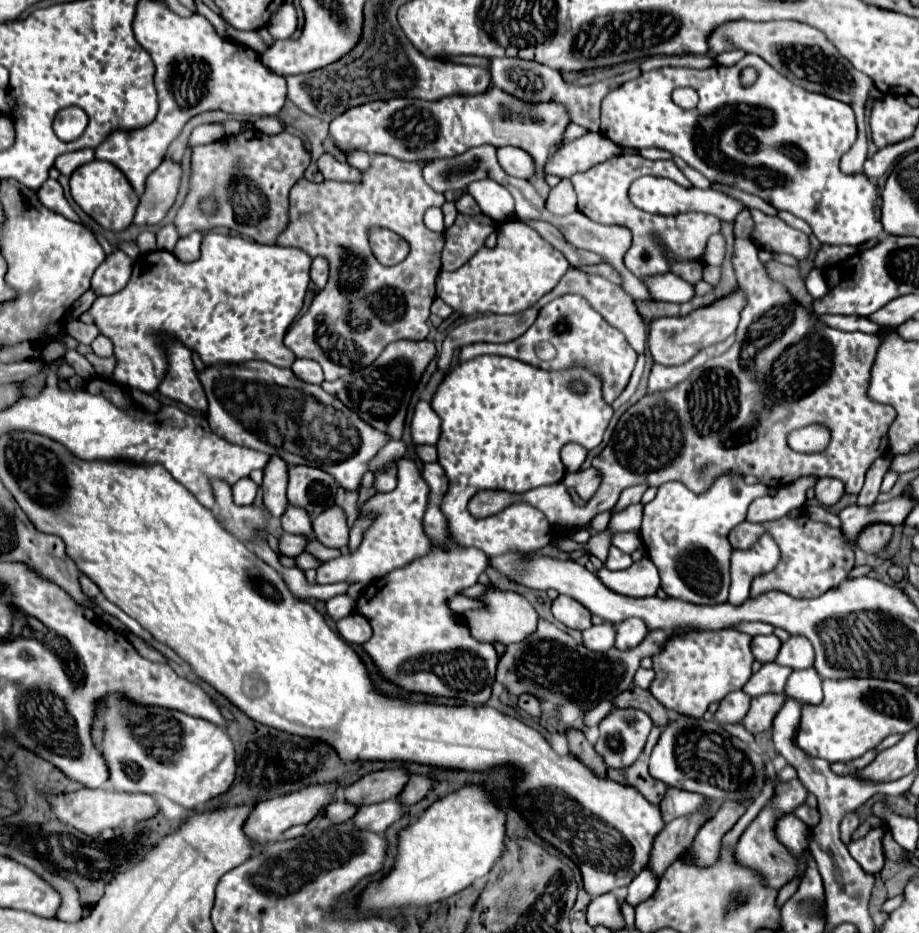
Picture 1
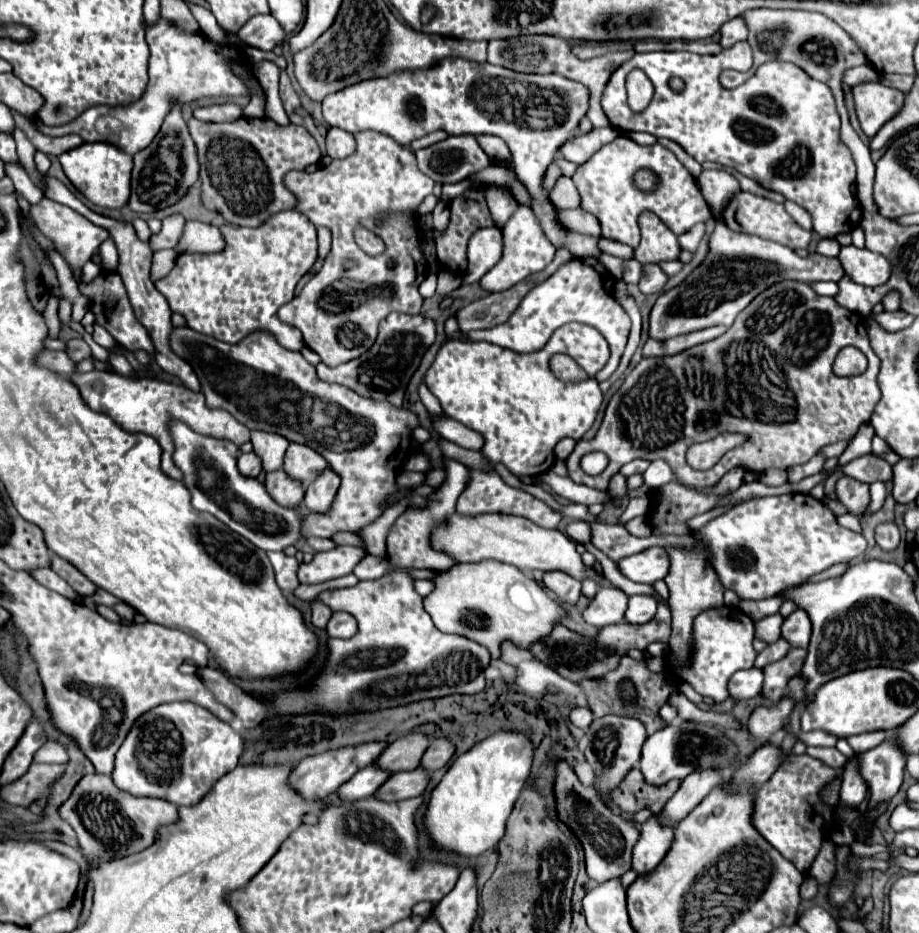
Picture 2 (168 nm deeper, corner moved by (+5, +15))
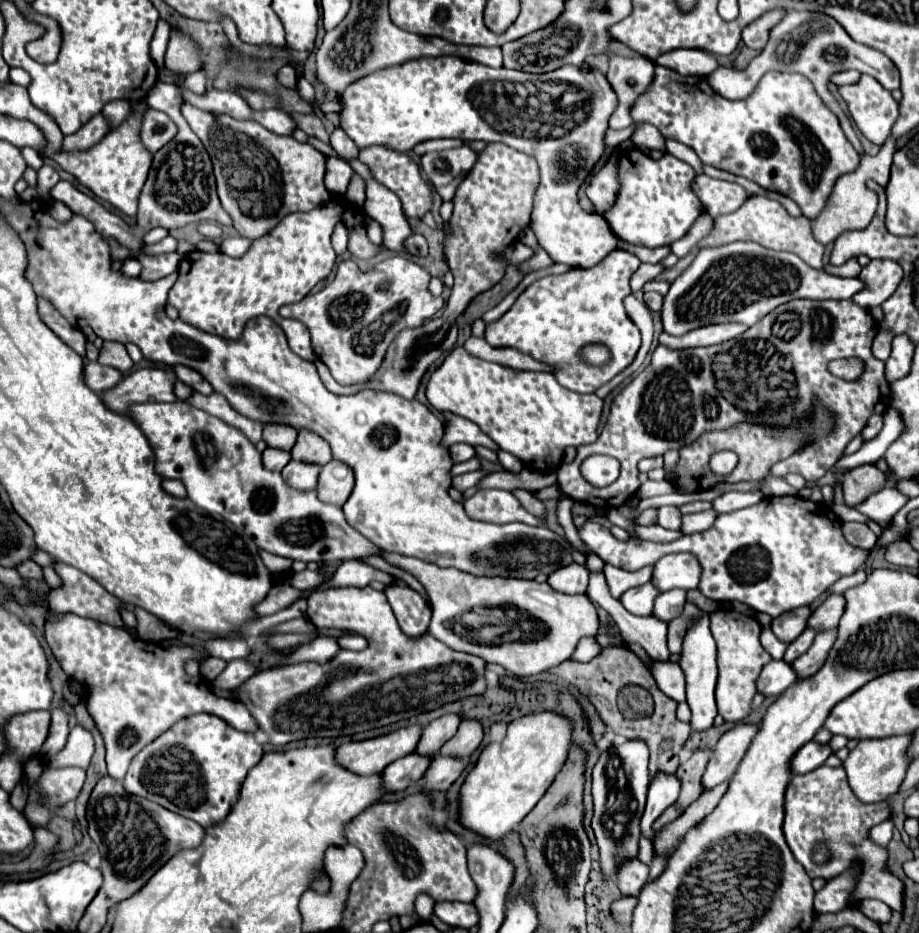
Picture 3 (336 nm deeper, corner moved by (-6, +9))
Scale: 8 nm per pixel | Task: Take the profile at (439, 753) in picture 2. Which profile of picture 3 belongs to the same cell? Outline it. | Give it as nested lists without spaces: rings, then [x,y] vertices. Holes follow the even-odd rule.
[[[462,721],[456,735],[442,747],[442,755],[468,759],[482,743],[482,725],[478,721]]]

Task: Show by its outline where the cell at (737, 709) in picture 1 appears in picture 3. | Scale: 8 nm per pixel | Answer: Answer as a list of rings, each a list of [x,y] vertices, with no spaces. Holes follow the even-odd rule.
[[[770,661],[756,681],[756,691],[764,697],[778,697],[792,683],[796,683],[796,673],[792,673],[792,667],[784,661]]]

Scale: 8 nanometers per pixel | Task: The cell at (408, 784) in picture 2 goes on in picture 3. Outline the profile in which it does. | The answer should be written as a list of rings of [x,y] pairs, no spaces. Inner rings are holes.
[[[436,755],[428,767],[428,771],[424,773],[424,791],[446,791],[456,779],[458,775],[464,771],[466,763],[462,759],[456,757],[442,757]]]

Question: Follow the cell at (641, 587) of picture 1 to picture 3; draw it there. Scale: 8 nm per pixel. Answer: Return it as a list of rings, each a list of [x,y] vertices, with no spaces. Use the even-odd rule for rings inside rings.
[[[670,553],[664,555],[652,573],[652,583],[658,591],[670,589],[696,589],[700,581],[700,565],[694,555],[688,553]]]

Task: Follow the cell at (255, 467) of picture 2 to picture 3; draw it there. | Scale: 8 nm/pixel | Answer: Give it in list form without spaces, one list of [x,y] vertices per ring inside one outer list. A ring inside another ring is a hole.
[[[268,447],[268,449],[262,453],[262,465],[264,465],[268,471],[282,471],[288,461],[290,461],[290,453],[288,453],[288,451],[280,451],[280,449]]]

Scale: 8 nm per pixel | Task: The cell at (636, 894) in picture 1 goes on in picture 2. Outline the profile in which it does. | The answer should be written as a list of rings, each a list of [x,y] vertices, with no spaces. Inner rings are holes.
[[[659,815],[649,817],[649,821],[641,825],[641,835],[633,849],[633,869],[637,873],[649,873],[651,869],[655,869],[671,849],[671,843],[673,827],[663,825],[659,821]]]

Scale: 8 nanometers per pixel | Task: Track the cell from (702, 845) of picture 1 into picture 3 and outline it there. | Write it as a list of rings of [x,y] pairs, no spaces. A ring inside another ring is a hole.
[[[814,741],[806,743],[804,747],[800,747],[796,751],[796,755],[790,759],[790,773],[792,775],[802,775],[802,773],[810,773],[812,769],[820,767],[828,755],[832,753],[832,749],[828,745],[818,745]]]

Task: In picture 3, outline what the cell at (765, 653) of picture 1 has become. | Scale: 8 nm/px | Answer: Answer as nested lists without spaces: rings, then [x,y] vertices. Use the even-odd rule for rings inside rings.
[[[798,607],[796,611],[788,611],[788,615],[780,615],[772,621],[772,633],[782,641],[782,643],[792,643],[804,629],[806,629],[806,619],[810,615],[810,607]]]

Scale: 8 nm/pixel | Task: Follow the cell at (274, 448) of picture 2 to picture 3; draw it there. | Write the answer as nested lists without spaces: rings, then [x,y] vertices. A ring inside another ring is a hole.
[[[268,425],[264,427],[262,439],[268,443],[268,447],[276,447],[282,451],[290,451],[296,443],[298,431],[294,427],[284,427],[284,425]]]

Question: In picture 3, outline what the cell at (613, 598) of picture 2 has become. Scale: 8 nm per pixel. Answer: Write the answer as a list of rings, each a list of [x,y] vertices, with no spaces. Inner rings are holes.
[[[644,583],[640,587],[634,587],[634,589],[628,589],[622,597],[620,597],[620,603],[626,611],[630,611],[632,615],[652,615],[652,605],[654,605],[654,599],[656,599],[656,587],[652,587],[652,583]]]

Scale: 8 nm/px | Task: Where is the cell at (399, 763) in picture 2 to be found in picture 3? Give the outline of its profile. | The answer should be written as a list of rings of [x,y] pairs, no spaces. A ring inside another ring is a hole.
[[[444,715],[440,719],[434,719],[432,723],[428,723],[422,729],[422,737],[418,741],[416,753],[424,755],[424,757],[432,757],[440,753],[440,747],[454,737],[456,729],[460,725],[460,717],[458,715]]]

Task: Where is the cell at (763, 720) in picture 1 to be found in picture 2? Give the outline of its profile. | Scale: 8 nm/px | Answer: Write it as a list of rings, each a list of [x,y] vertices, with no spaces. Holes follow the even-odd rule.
[[[789,649],[789,653],[781,661],[771,663],[763,669],[765,673],[763,697],[765,699],[769,699],[771,703],[777,703],[785,695],[789,679],[793,679],[801,671],[805,655],[807,655],[807,649]]]

